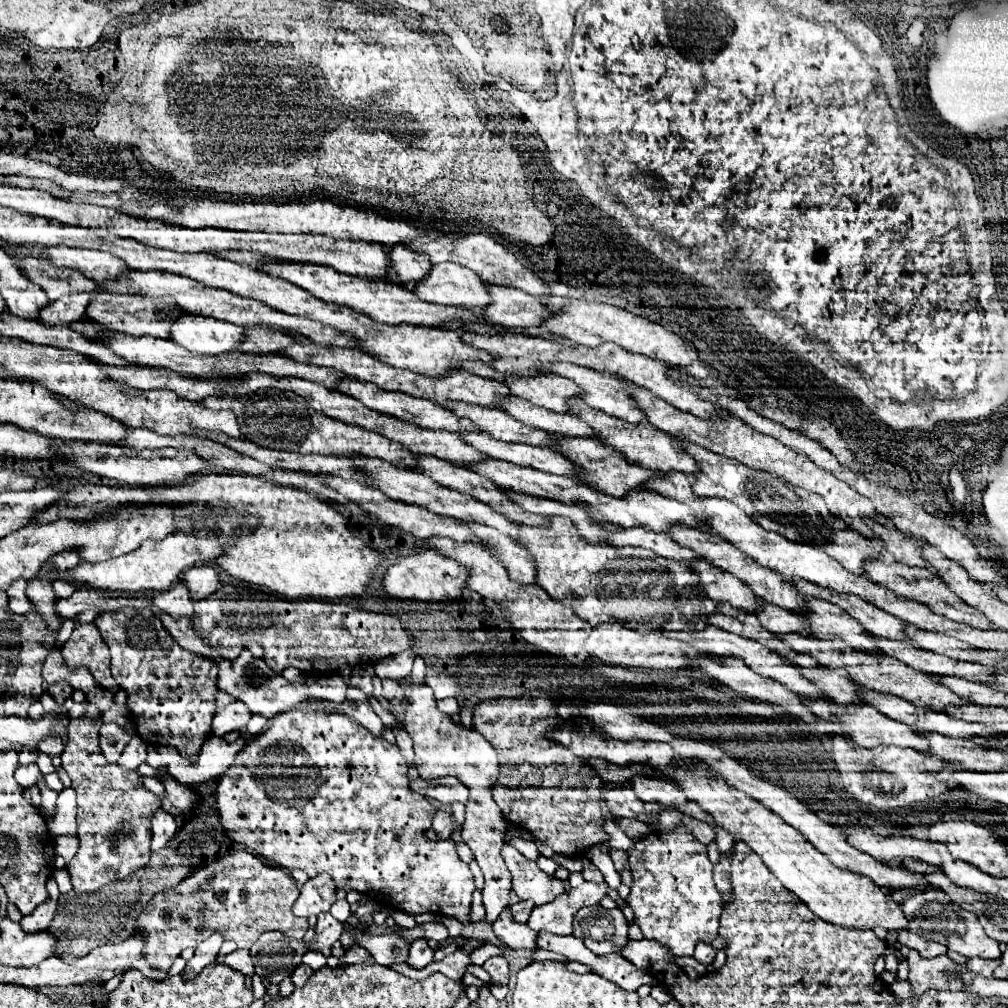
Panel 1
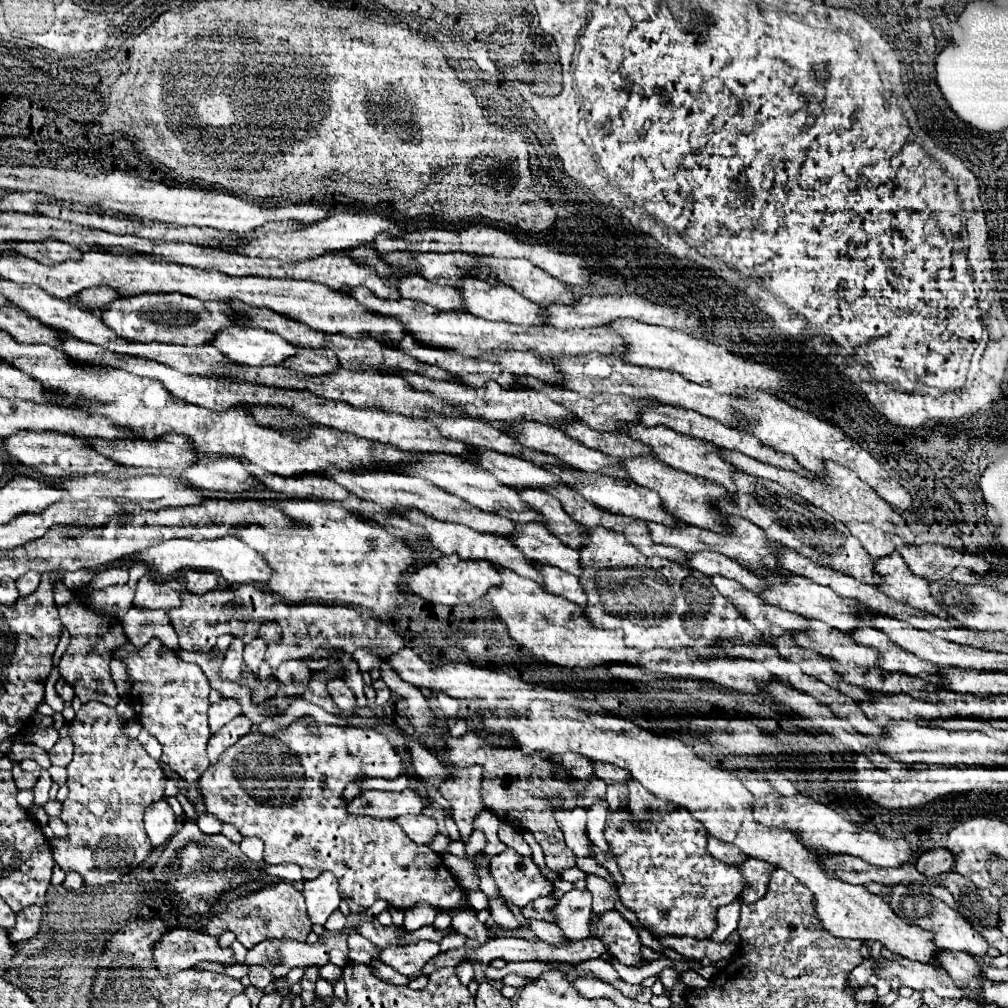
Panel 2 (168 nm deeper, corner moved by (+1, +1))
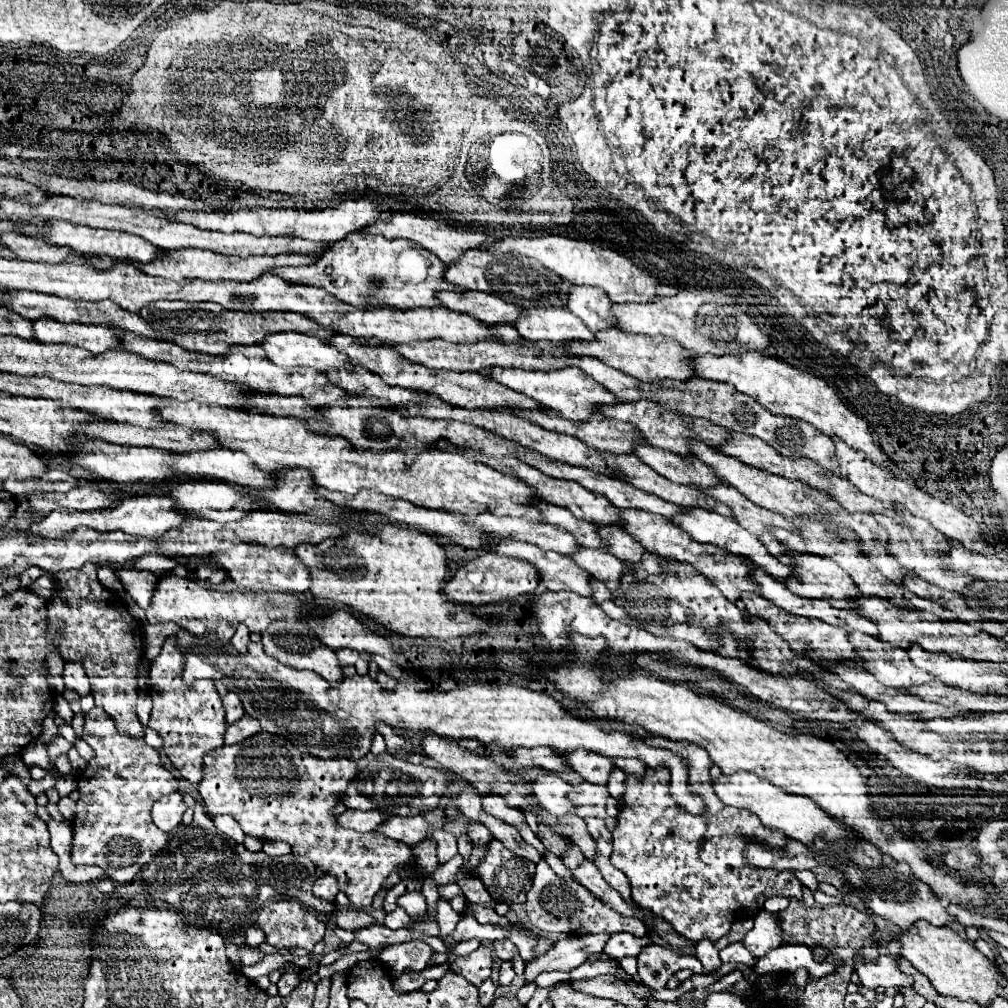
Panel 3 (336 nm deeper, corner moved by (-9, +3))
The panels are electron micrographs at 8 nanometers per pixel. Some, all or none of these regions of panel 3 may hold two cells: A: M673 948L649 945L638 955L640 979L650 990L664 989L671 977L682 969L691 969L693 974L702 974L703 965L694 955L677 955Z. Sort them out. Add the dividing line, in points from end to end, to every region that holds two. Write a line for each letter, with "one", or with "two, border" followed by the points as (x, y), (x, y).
A: one

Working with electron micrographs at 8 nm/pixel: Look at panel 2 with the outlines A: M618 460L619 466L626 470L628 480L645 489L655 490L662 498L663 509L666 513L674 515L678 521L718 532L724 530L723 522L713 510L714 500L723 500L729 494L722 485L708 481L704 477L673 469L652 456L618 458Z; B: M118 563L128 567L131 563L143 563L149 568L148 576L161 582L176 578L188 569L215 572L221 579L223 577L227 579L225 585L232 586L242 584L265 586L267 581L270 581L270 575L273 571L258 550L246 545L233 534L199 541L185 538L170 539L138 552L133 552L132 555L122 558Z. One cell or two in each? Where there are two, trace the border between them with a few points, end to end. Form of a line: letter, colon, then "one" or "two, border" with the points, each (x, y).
A: one
B: one

